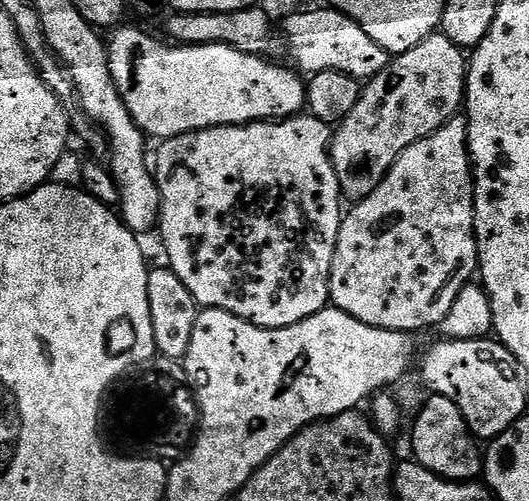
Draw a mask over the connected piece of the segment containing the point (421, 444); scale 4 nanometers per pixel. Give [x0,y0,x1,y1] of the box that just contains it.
[412,394,483,481]

